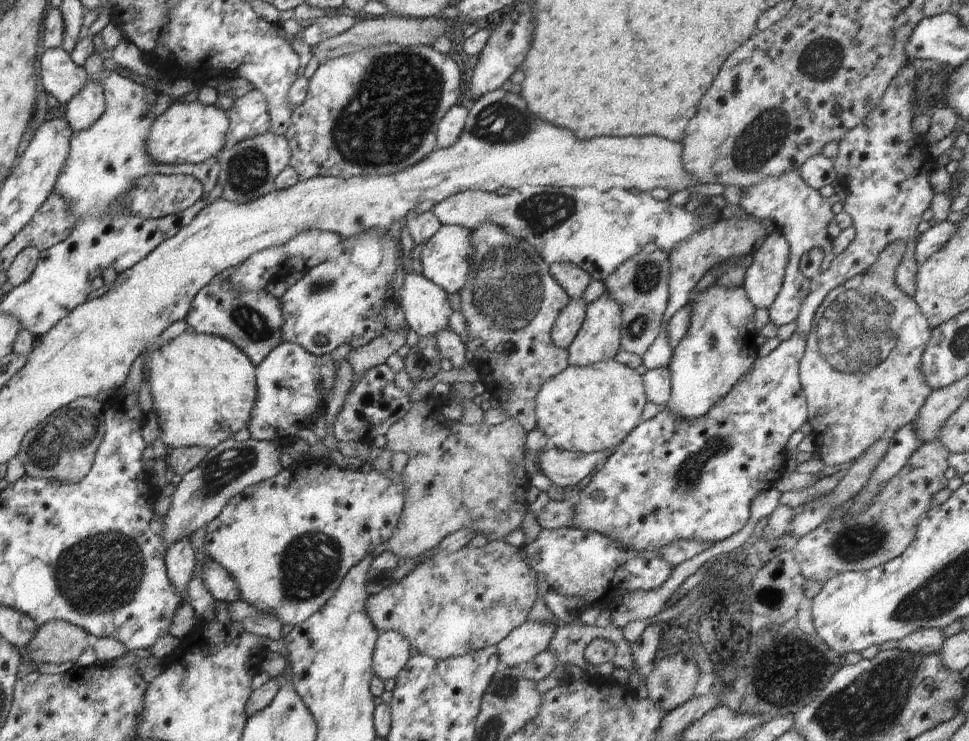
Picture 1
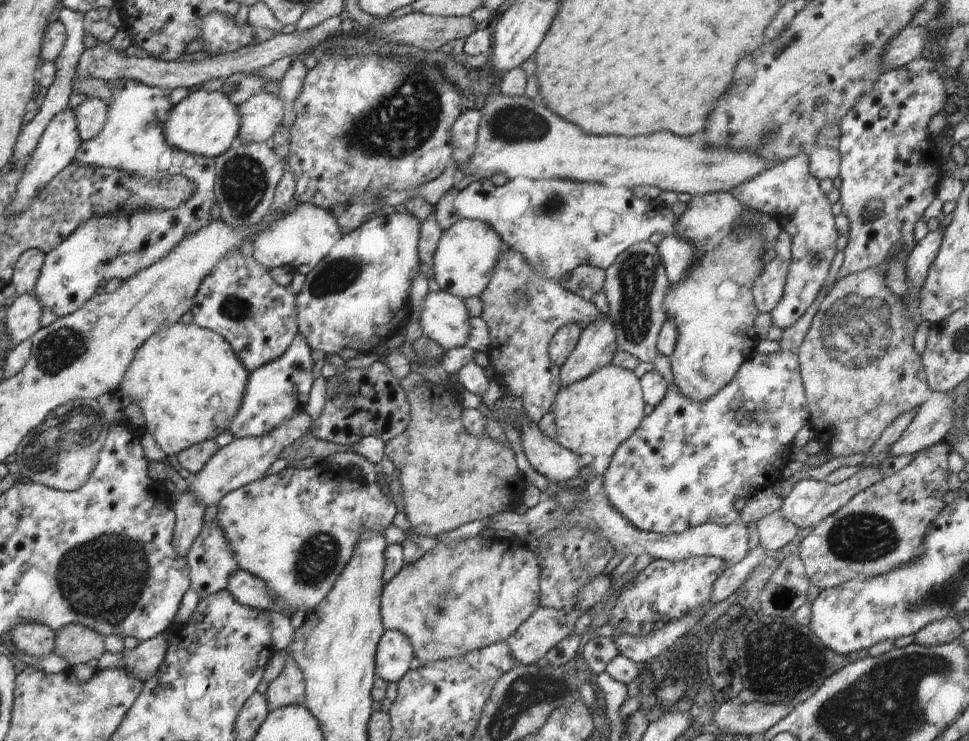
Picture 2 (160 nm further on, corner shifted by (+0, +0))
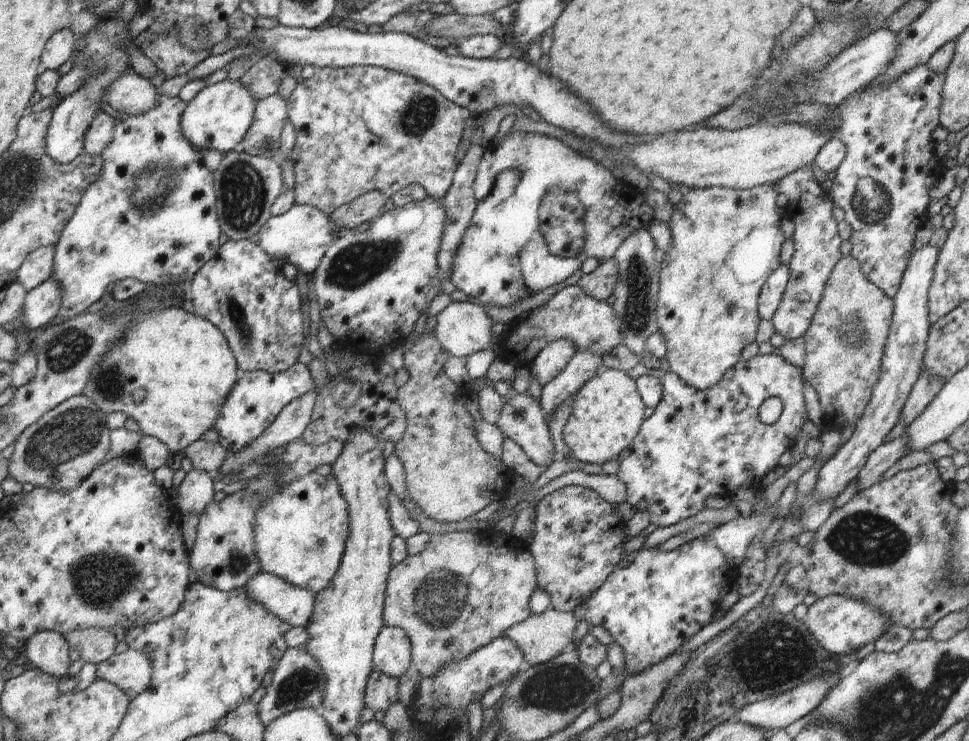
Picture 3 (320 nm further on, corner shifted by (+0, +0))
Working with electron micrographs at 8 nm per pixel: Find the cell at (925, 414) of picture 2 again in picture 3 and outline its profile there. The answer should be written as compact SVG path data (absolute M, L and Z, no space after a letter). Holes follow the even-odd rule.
M905 434L890 443L882 443L878 446L867 458L866 464L856 477L856 493L870 488L882 480L882 475L906 454L908 452Z

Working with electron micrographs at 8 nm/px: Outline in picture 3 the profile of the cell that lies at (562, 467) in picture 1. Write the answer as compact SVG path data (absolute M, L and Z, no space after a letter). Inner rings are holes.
M526 392L514 393L514 396L511 396L506 403L503 403L497 426L505 437L516 442L528 455L528 458L542 470L558 456L539 402Z

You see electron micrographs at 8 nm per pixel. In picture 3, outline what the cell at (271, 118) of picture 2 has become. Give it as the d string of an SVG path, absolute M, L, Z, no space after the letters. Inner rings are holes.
M279 95L259 100L254 120L242 139L244 152L274 158L280 148L280 134L289 120L287 102Z

